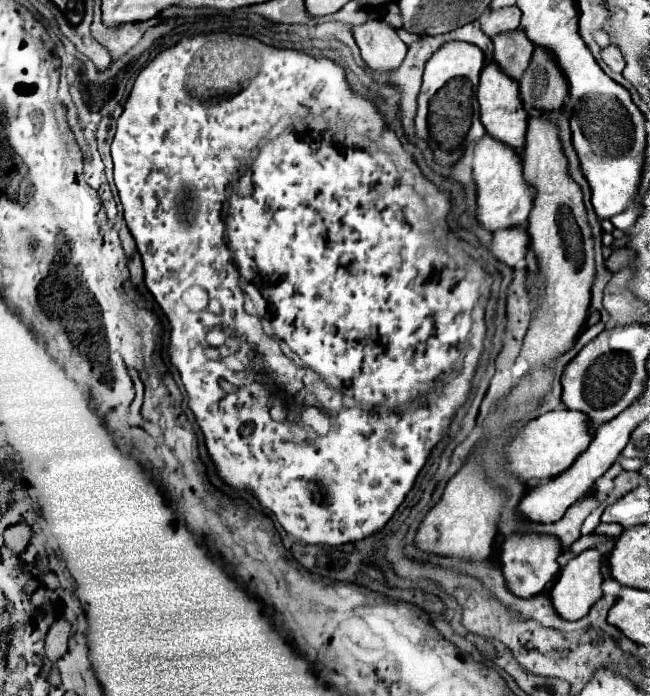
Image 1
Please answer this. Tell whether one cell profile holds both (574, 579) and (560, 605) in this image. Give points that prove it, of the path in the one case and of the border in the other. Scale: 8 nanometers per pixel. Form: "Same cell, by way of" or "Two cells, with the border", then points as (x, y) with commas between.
Same cell, by way of (559, 590)

